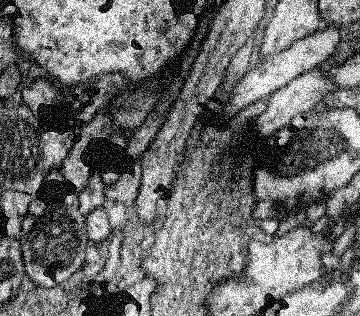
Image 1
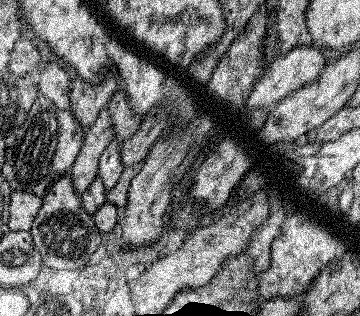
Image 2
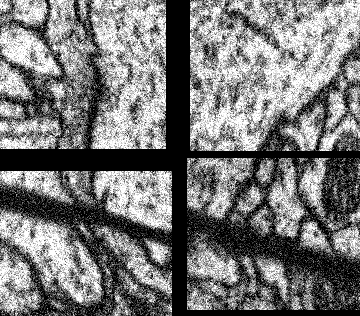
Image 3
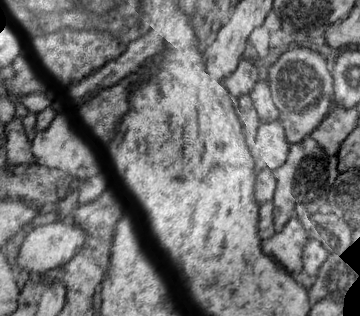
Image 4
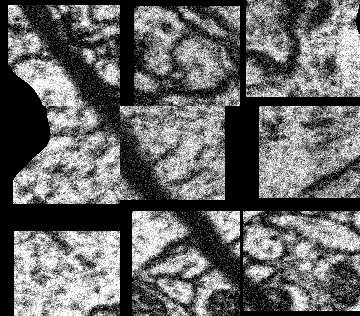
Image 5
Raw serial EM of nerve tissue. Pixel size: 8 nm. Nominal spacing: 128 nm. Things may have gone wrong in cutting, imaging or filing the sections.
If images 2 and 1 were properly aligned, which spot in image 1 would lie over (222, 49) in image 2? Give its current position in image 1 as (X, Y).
(237, 38)

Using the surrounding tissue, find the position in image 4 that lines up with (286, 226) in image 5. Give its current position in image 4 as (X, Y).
(231, 42)

